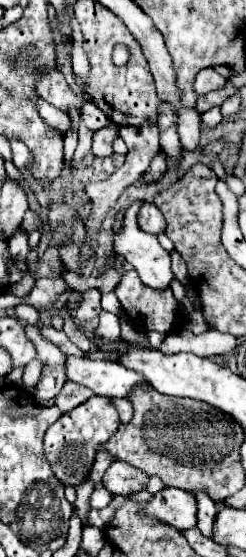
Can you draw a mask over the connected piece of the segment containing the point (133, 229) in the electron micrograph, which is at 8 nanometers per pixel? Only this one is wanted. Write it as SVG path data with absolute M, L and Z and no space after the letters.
M136 200L127 209L123 231L113 235L113 249L135 267L147 287L167 289L175 279L171 271L171 255L159 245L155 235L139 229L137 213L141 205L142 201Z

